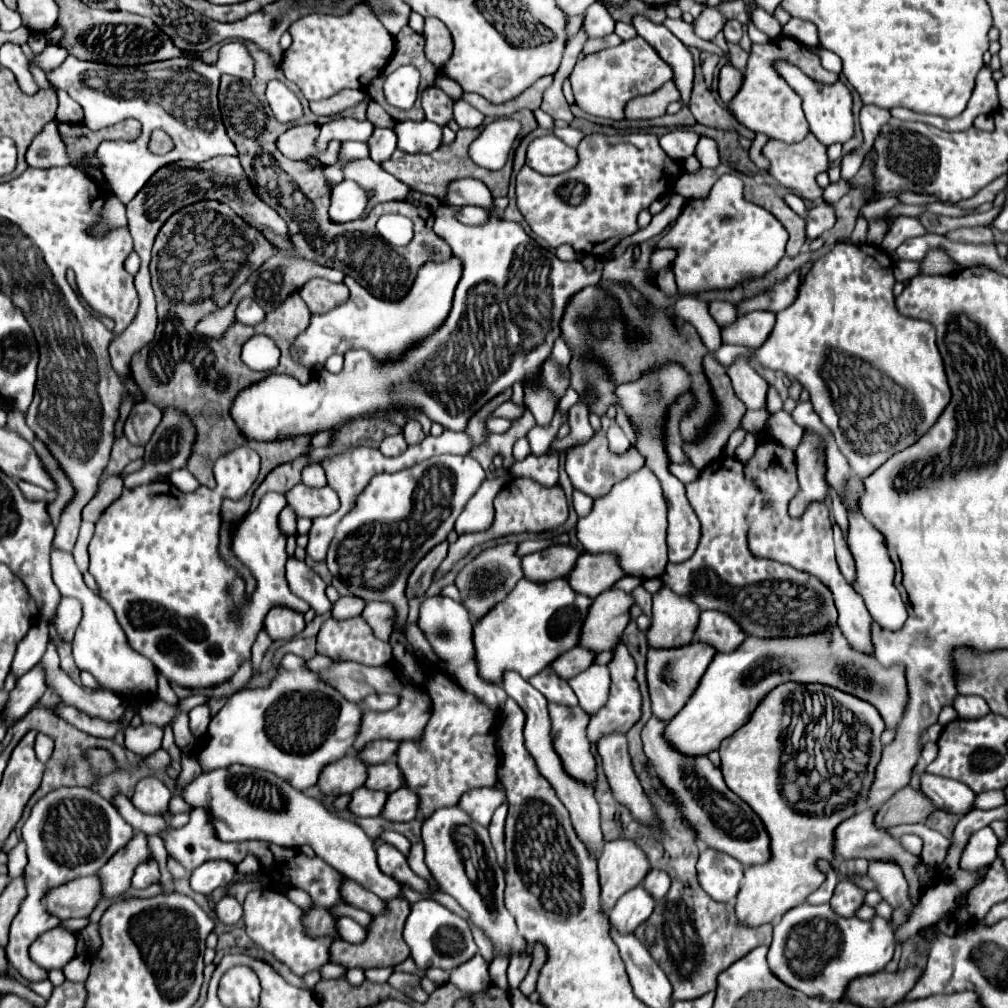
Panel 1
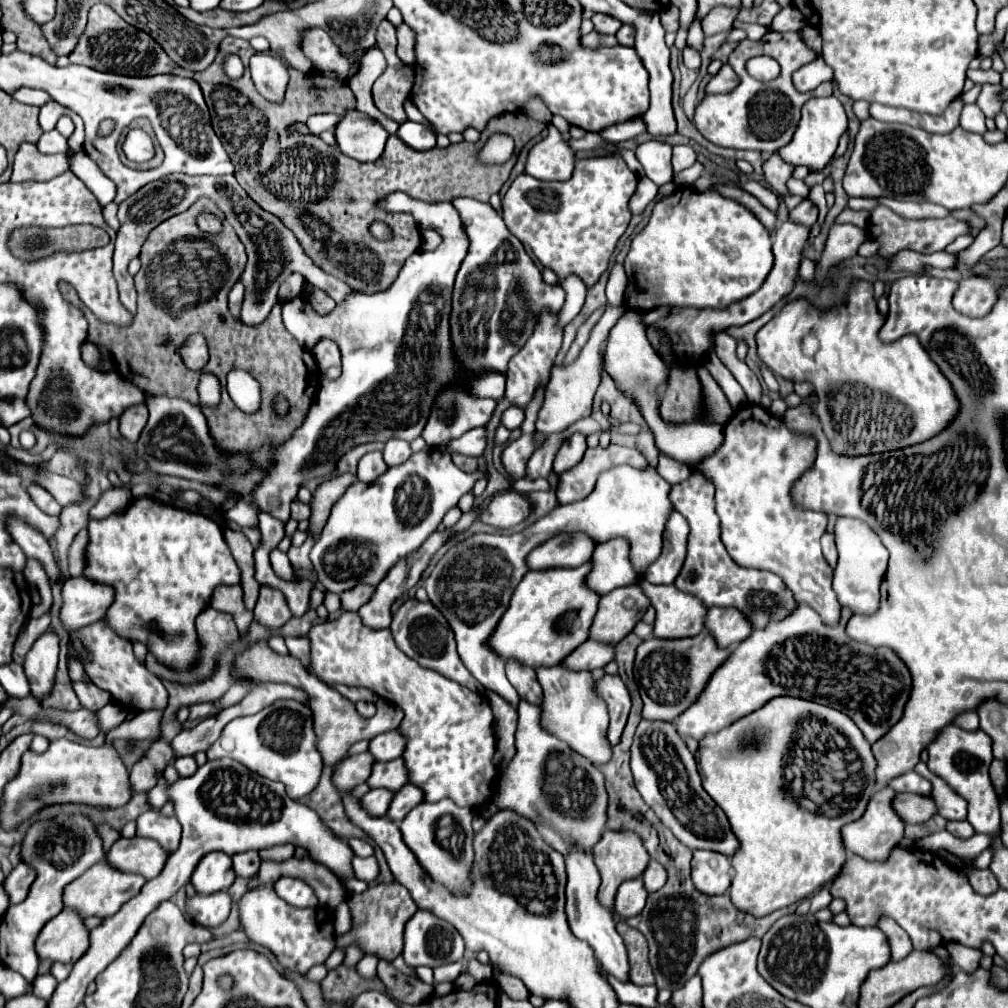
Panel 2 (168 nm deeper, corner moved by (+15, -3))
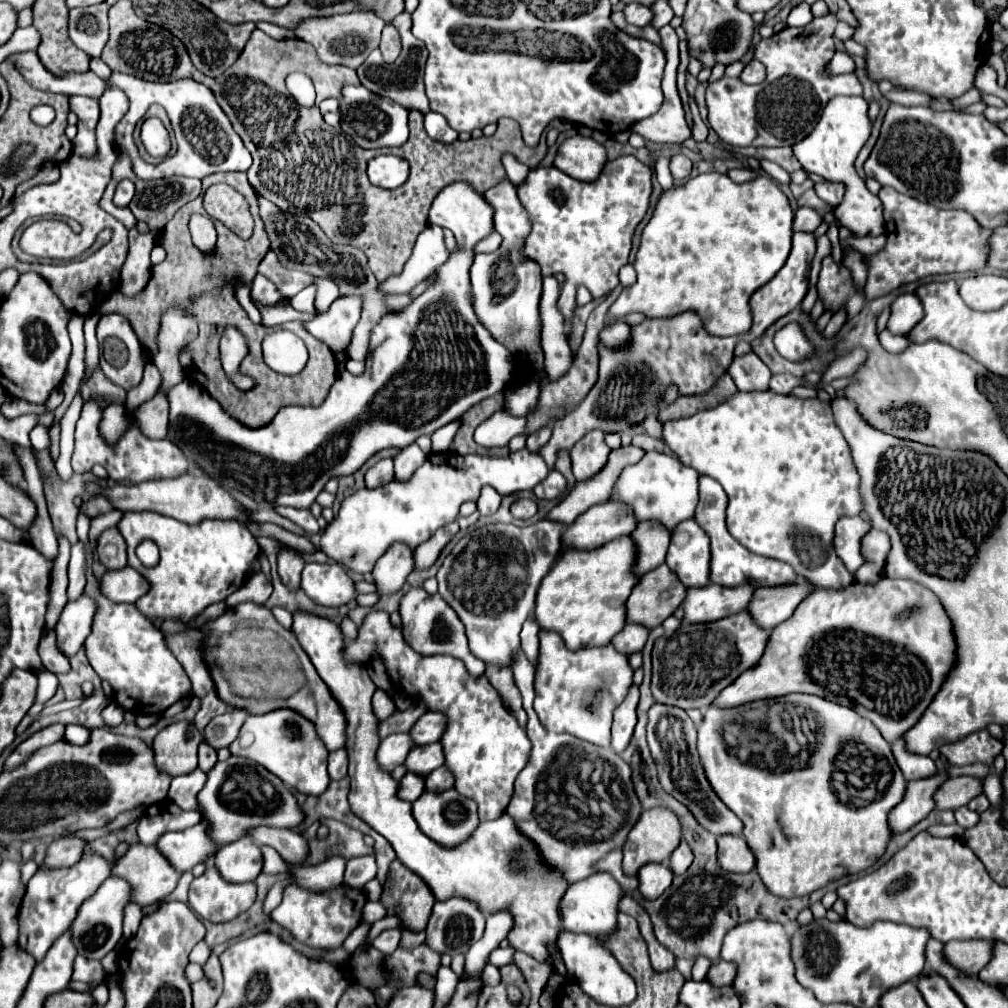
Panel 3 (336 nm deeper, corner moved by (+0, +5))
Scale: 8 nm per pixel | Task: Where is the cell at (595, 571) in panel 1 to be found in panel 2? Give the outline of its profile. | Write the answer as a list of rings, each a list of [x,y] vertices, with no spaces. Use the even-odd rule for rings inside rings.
[[[610,539],[598,543],[592,555],[592,569],[586,575],[586,587],[596,595],[606,595],[608,591],[624,585],[636,583],[638,577],[628,559],[628,541]]]

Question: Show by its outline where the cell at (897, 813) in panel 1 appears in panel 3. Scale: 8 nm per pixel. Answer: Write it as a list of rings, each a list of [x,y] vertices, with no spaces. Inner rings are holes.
[[[953,777],[935,793],[937,809],[957,809],[983,793],[983,779],[977,777]]]

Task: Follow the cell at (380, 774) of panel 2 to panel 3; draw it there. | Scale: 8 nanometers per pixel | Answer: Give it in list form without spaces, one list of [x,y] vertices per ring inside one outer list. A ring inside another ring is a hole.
[[[431,743],[423,747],[413,747],[405,767],[417,775],[429,775],[431,771],[439,769],[443,765],[443,747],[441,743]]]

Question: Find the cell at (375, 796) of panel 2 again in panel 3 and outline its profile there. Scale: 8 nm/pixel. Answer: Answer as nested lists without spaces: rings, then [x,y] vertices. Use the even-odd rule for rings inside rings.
[[[407,773],[407,775],[401,779],[399,797],[403,797],[405,801],[415,801],[423,791],[425,791],[425,777],[423,777],[423,775]]]

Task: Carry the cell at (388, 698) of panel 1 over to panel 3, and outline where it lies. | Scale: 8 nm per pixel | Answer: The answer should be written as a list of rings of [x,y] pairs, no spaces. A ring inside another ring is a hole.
[[[377,689],[375,695],[373,695],[373,711],[379,717],[379,721],[383,721],[383,719],[387,719],[387,717],[391,717],[395,713],[393,699],[381,689]]]

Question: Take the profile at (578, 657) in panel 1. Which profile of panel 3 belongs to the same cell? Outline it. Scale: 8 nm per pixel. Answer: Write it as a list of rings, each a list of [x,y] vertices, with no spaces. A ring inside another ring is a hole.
[[[625,625],[625,629],[613,637],[613,647],[623,651],[625,655],[631,655],[635,651],[641,651],[647,643],[647,637],[649,637],[649,629],[643,627],[643,625]]]

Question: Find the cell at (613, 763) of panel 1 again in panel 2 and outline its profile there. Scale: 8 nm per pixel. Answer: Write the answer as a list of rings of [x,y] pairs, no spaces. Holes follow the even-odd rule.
[[[560,665],[536,669],[538,681],[544,689],[542,703],[542,725],[554,733],[558,739],[566,741],[576,753],[592,761],[594,765],[604,765],[612,757],[612,747],[606,739],[608,731],[608,711],[600,697],[592,693],[594,681],[588,671],[568,671]]]

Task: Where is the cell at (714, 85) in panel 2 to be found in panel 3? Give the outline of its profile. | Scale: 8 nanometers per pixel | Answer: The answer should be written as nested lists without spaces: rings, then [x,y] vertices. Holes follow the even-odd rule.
[[[753,59],[741,73],[741,81],[743,83],[749,83],[749,85],[755,85],[755,83],[761,83],[765,79],[765,67],[763,63],[759,63],[757,59]]]

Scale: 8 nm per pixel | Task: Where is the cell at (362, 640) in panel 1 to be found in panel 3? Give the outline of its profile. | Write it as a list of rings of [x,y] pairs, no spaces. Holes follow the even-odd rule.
[[[371,611],[359,627],[359,637],[347,643],[345,655],[359,663],[381,657],[393,685],[409,697],[423,699],[429,711],[445,713],[449,723],[441,737],[445,751],[445,767],[455,775],[455,789],[467,799],[475,799],[481,821],[499,819],[505,813],[513,795],[513,785],[527,765],[531,741],[525,729],[519,727],[515,717],[503,707],[499,693],[485,675],[473,677],[467,673],[463,661],[451,655],[423,657],[415,653],[401,635],[399,627],[389,623],[385,611]]]

